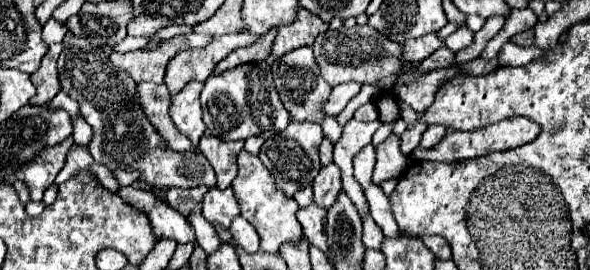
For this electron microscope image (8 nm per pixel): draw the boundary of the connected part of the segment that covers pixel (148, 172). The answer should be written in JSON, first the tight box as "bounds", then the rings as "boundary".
{"bounds":[57,35,215,191],"boundary":[[[69,35],[63,39],[63,51],[57,59],[61,91],[71,95],[79,103],[81,115],[93,127],[93,139],[89,151],[93,159],[111,169],[111,165],[129,165],[141,171],[141,181],[147,187],[167,191],[169,187],[215,187],[215,173],[209,161],[201,153],[177,153],[163,143],[149,119],[139,109],[139,95],[135,95],[135,81],[127,71],[119,71],[111,65],[105,51],[91,47],[87,39]]]}

